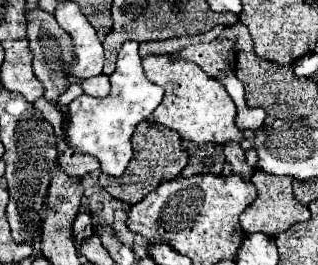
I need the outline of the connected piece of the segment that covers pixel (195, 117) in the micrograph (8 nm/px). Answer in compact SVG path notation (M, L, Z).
M147 55L145 57L145 75L165 89L161 105L147 119L149 123L159 123L169 129L175 129L183 139L191 141L243 141L243 133L235 125L235 103L229 97L227 89L211 75L207 75L199 65L189 61L173 61L169 55Z

